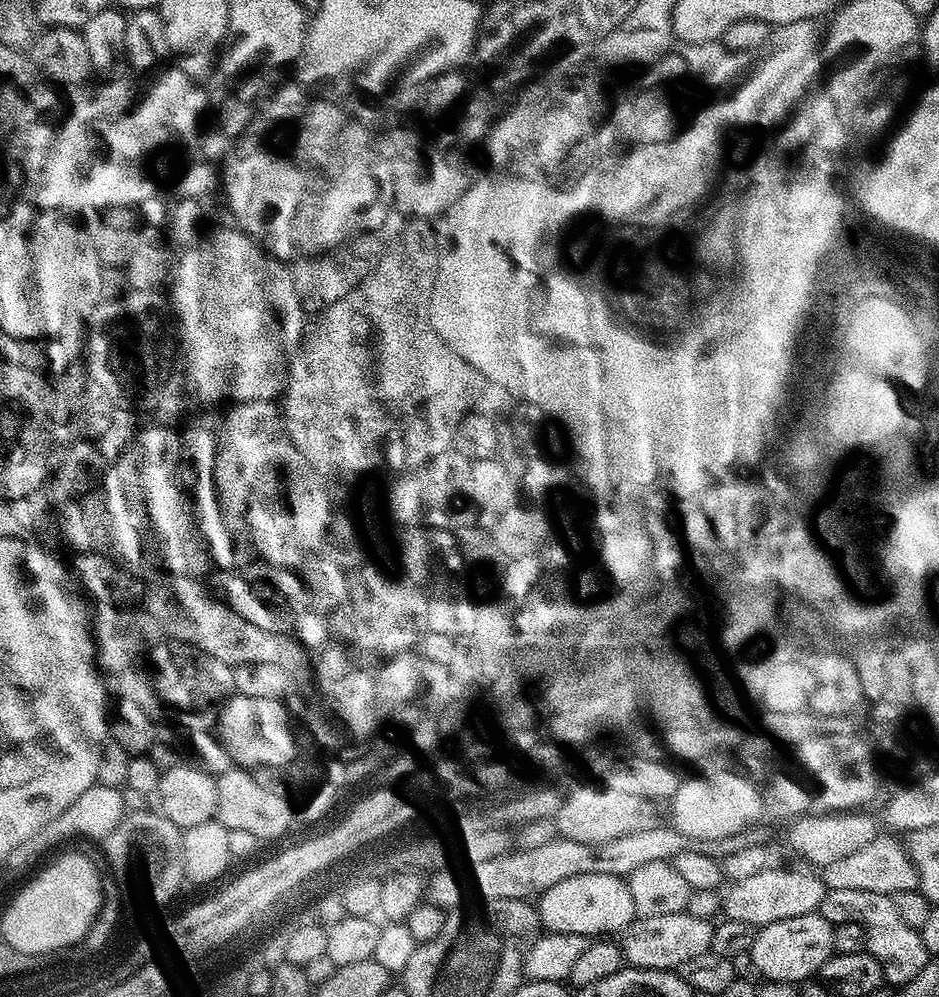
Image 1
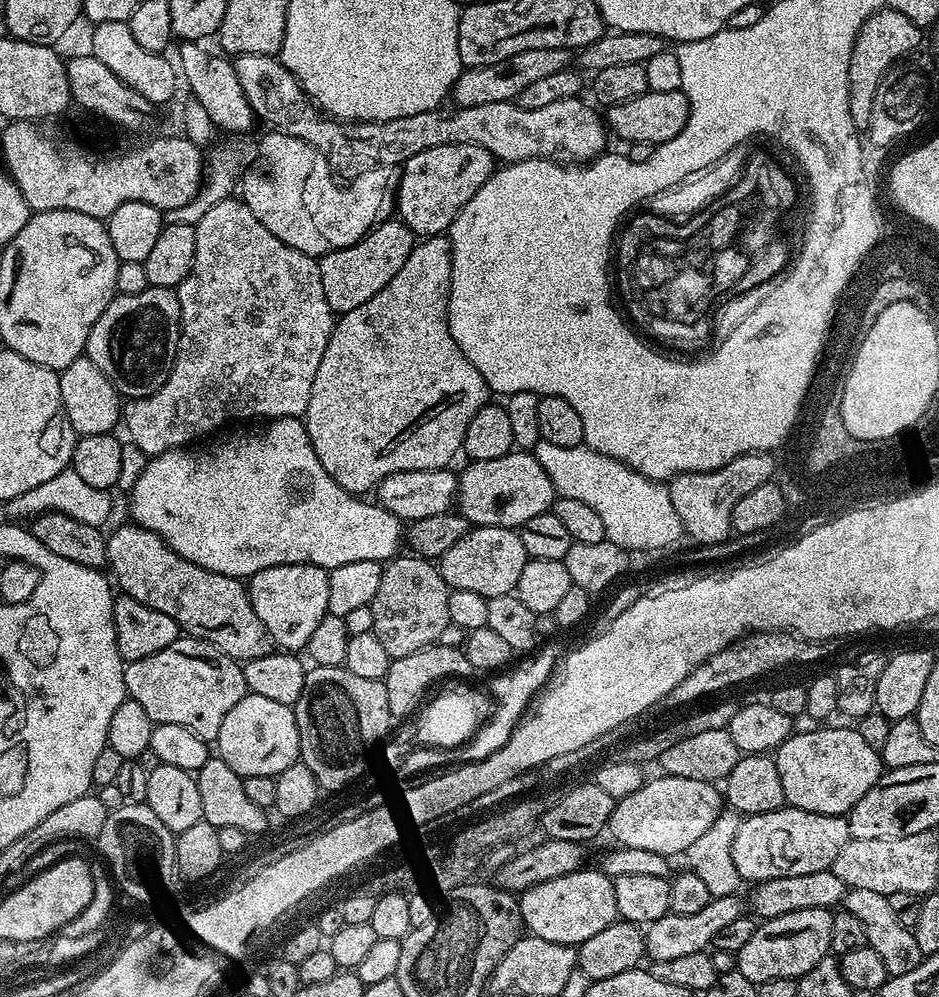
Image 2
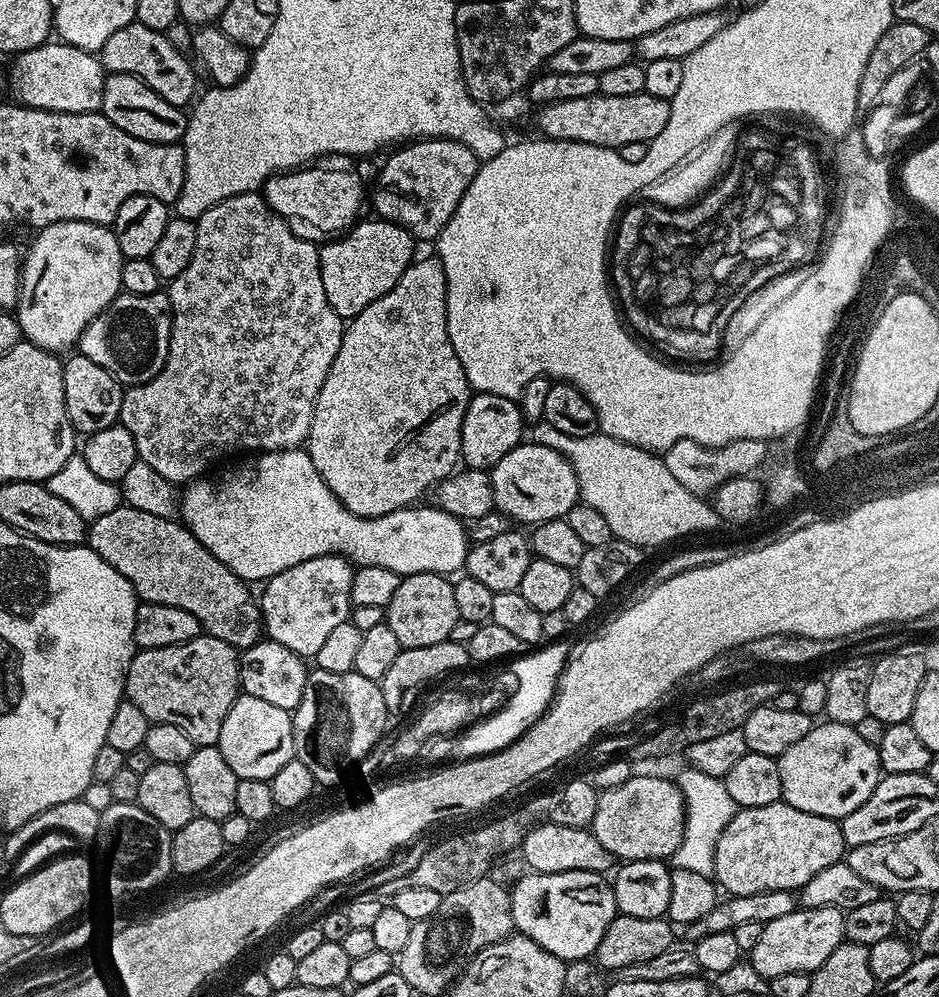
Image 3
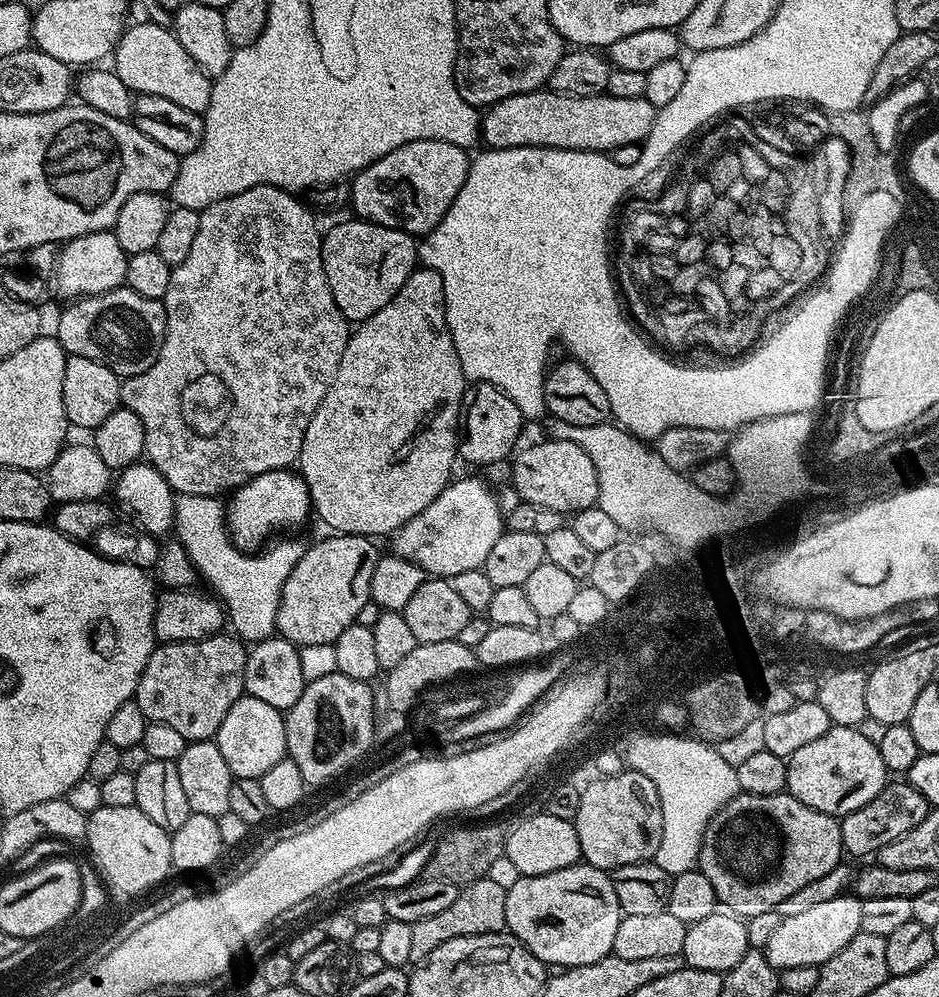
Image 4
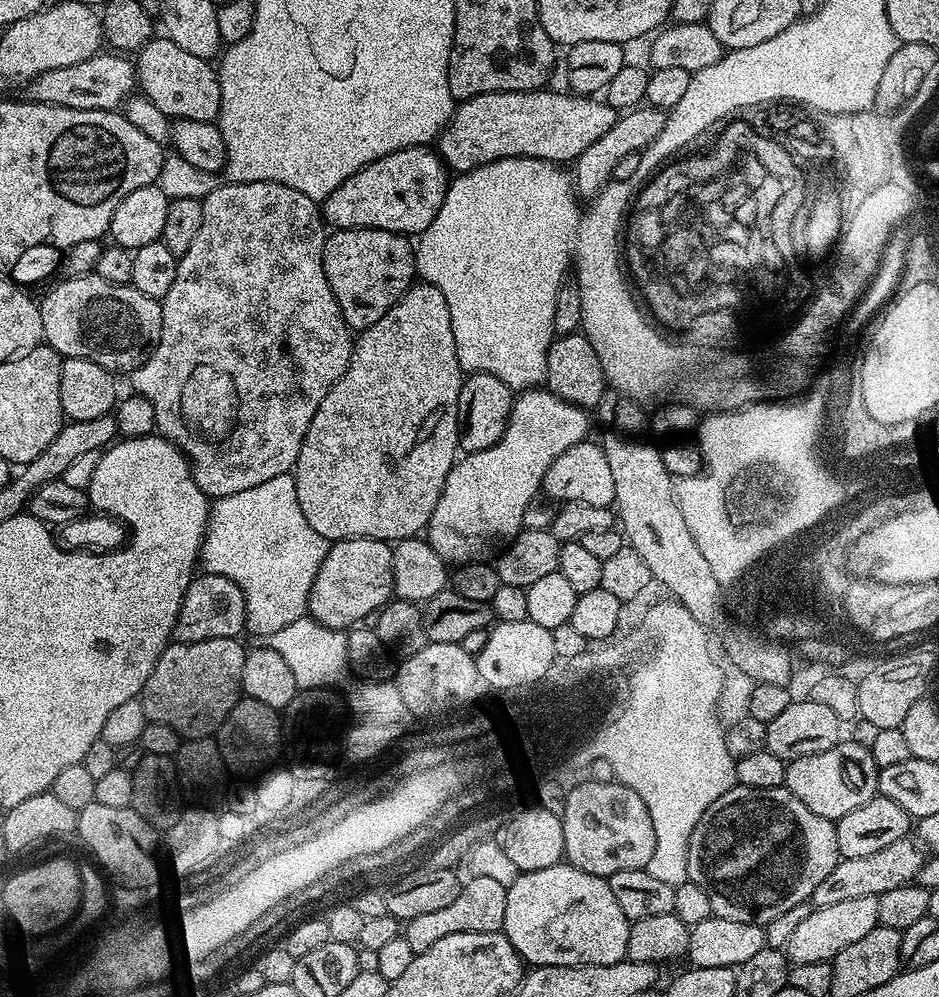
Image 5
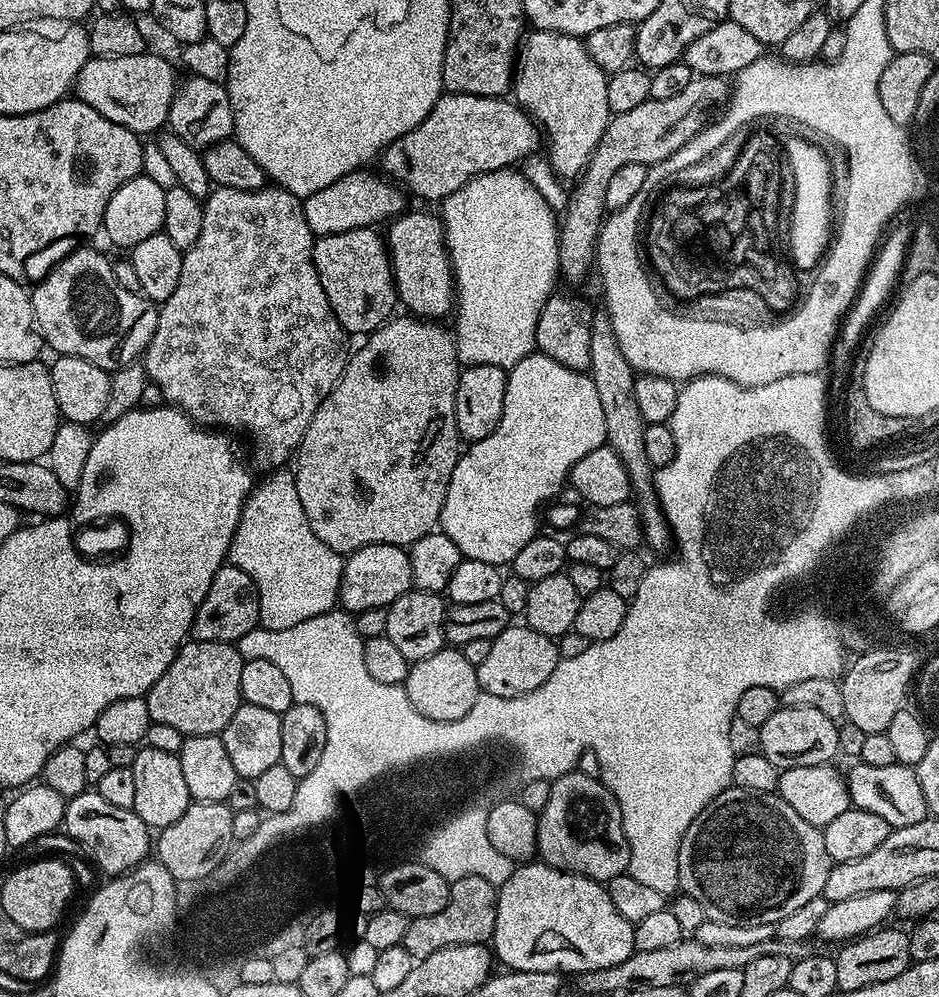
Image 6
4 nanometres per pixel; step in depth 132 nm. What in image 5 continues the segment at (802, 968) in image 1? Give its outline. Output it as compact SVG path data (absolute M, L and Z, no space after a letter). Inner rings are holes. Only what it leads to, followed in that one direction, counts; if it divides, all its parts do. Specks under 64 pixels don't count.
M879 896L870 898L849 898L842 902L813 908L804 921L794 929L786 949L786 955L792 964L802 962L830 962L846 946L859 942L864 935L870 934L879 925Z

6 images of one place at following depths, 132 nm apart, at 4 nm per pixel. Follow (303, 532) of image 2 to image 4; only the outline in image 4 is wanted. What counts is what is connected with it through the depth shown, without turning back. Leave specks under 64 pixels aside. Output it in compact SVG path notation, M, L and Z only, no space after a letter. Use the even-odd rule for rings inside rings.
M287 468L258 474L241 488L235 489L230 499L232 501L227 501L226 504L228 532L236 547L245 550L259 549L269 537L276 534L271 532L276 532L279 528L292 528L295 524L302 523L312 512L312 499L306 482L299 471ZM464 476L453 479L448 487L422 510L422 514L414 514L410 522L406 522L391 537L391 551L395 555L406 558L410 562L417 564L429 577L451 578L454 574L462 574L462 570L474 570L483 568L486 562L486 554L498 542L498 538L506 530L506 520L500 513L500 502L497 493L488 489L488 484L484 480L479 480L476 476Z

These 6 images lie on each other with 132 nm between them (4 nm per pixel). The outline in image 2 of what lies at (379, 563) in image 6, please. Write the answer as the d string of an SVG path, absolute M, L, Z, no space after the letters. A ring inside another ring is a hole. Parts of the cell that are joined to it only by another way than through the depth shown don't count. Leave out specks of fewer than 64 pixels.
M283 564L258 570L247 581L246 595L254 606L254 614L266 626L268 635L281 649L304 650L310 642L310 634L318 627L318 622L328 615L330 602L329 569L313 564Z

